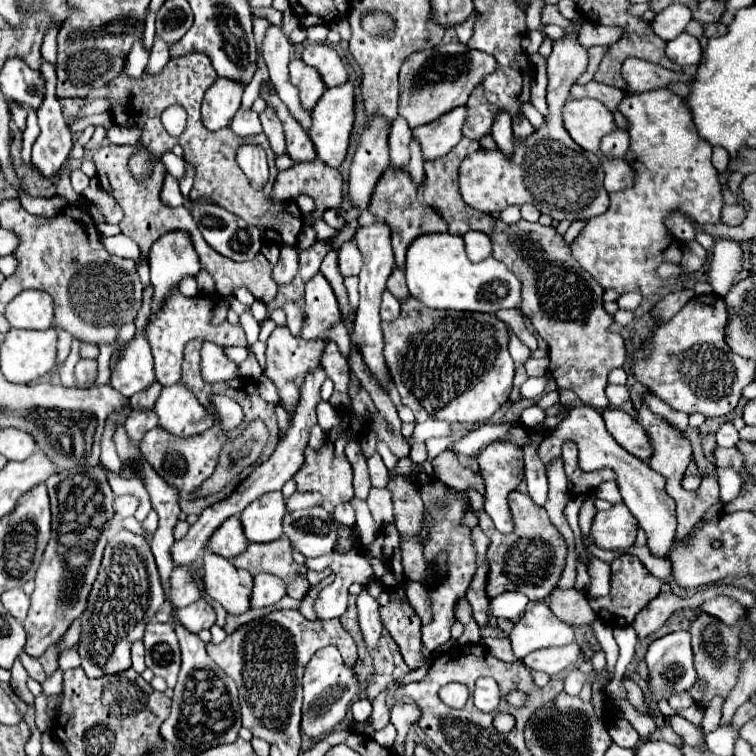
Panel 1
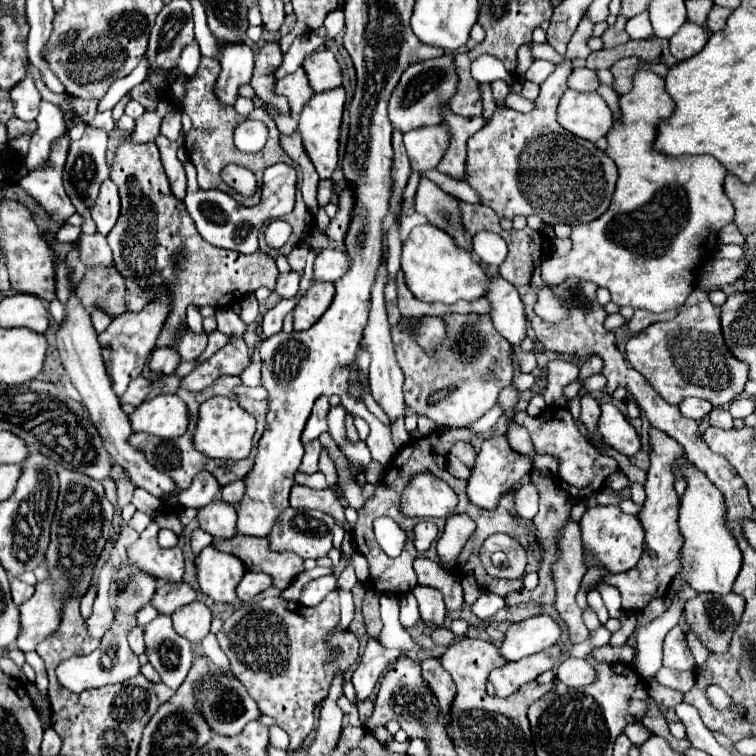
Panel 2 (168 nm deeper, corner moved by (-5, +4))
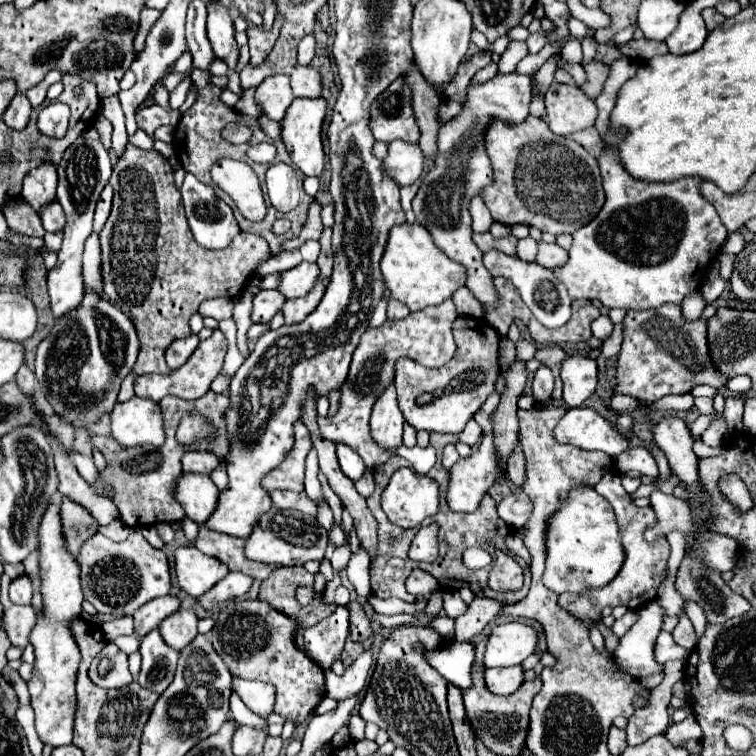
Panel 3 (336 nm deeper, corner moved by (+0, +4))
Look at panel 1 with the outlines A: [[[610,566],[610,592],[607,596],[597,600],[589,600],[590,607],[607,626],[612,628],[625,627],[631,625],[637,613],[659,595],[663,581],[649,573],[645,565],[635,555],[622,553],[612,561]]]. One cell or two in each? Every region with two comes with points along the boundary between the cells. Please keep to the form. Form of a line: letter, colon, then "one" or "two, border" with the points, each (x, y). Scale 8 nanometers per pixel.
A: one

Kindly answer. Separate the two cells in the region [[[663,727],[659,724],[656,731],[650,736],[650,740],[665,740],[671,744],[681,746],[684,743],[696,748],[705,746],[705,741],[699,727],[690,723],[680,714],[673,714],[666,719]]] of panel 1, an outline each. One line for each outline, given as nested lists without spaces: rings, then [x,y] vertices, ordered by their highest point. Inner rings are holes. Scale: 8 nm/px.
[[[675,713],[666,719],[666,723],[670,724],[673,731],[683,738],[685,744],[696,748],[705,746],[704,737],[701,735],[699,727],[687,721],[682,715]]]
[[[665,723],[664,726],[665,727],[659,724],[658,727],[656,727],[656,731],[650,736],[650,740],[665,740],[677,746],[684,744],[683,738],[673,731],[670,724]]]

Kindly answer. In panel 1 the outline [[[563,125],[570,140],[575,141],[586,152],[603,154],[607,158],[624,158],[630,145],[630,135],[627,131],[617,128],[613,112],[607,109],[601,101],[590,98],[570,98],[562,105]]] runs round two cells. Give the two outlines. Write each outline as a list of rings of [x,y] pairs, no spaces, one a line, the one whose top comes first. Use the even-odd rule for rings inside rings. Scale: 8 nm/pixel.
[[[567,99],[562,105],[562,118],[570,140],[586,152],[596,154],[600,152],[603,137],[617,128],[613,112],[597,99]]]
[[[615,128],[613,132],[605,135],[600,143],[600,152],[607,158],[624,158],[630,145],[630,135],[623,129]]]

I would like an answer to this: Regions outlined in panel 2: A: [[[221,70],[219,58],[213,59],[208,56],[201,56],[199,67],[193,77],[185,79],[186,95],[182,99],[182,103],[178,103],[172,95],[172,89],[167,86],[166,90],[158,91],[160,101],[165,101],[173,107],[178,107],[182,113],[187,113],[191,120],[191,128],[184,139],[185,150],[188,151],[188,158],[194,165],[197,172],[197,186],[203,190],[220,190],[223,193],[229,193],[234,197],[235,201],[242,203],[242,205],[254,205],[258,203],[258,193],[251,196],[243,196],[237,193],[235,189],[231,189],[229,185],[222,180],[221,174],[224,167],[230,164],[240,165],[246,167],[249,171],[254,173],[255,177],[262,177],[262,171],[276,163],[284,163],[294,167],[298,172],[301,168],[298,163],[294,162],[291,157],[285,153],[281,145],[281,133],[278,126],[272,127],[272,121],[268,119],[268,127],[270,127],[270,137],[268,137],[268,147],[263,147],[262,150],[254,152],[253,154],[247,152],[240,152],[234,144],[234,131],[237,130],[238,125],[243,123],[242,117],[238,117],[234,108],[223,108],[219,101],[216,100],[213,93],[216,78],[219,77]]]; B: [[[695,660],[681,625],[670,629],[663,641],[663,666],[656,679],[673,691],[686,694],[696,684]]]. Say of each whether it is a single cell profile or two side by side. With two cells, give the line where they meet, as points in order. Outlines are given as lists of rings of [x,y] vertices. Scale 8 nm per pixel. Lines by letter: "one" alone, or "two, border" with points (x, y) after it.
A: one
B: two, border (663, 666), (678, 671), (695, 670)

